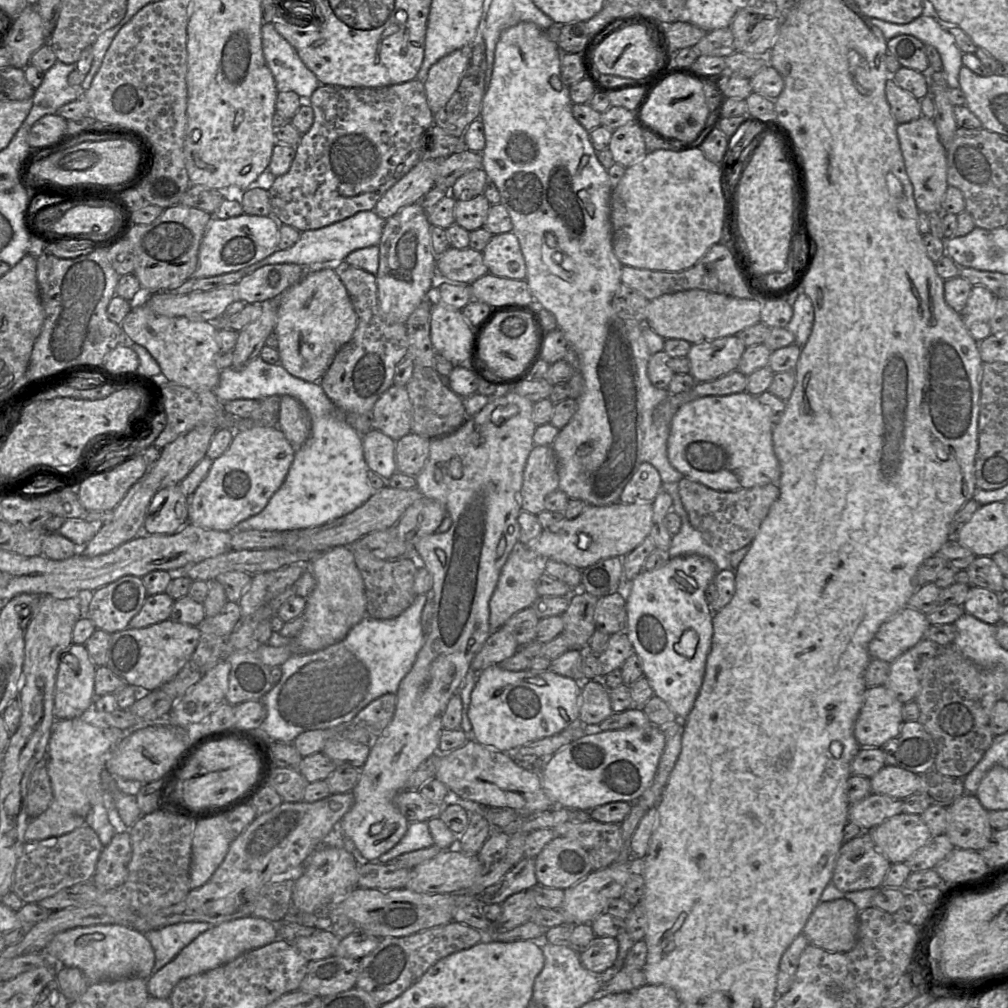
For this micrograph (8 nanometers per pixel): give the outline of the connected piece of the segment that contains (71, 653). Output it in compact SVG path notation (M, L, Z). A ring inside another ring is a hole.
M72 643L60 655L54 695L55 719L80 717L92 706L96 668L84 644Z

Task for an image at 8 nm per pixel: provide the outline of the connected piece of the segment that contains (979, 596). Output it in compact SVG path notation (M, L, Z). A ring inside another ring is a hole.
M970 586L962 606L966 613L985 623L992 625L1001 623L998 594L994 591Z

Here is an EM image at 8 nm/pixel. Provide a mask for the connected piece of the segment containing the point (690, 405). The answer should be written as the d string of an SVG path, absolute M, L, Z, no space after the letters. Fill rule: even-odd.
M747 391L700 397L682 405L674 415L668 458L684 477L718 491L778 484L781 469L773 449L774 425L769 410Z

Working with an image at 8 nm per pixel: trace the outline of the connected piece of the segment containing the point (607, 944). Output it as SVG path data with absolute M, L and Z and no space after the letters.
M597 937L588 948L579 954L585 969L594 974L603 974L613 967L618 953L618 941L615 937Z

